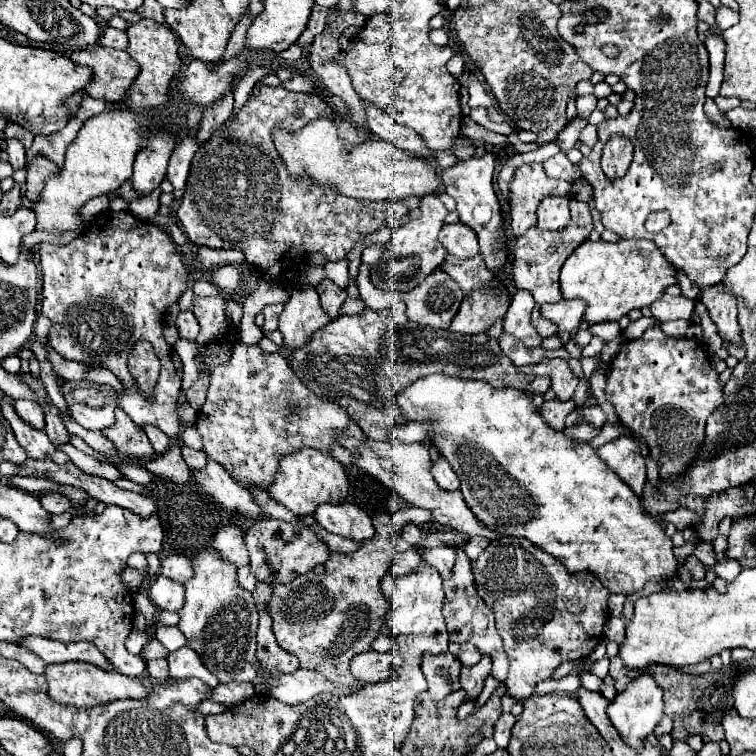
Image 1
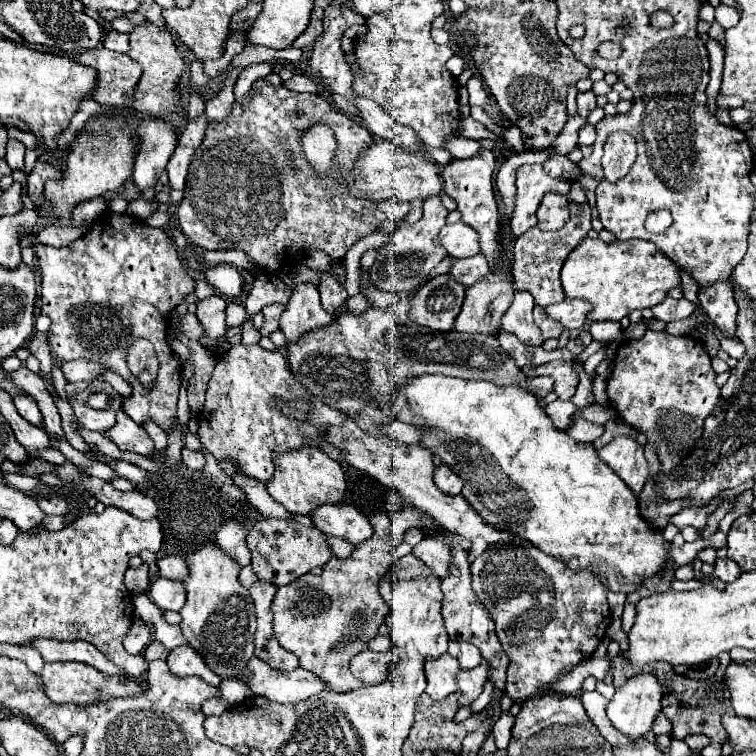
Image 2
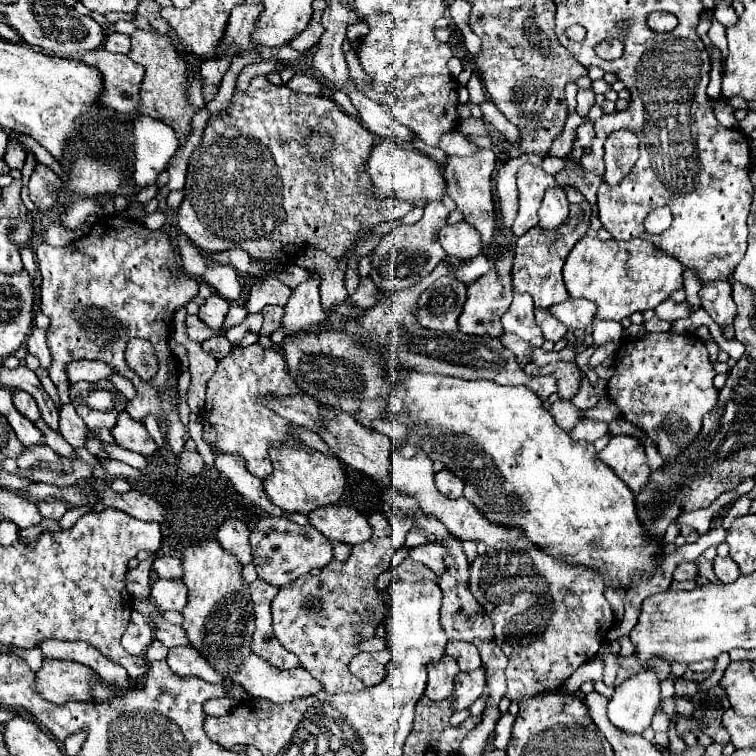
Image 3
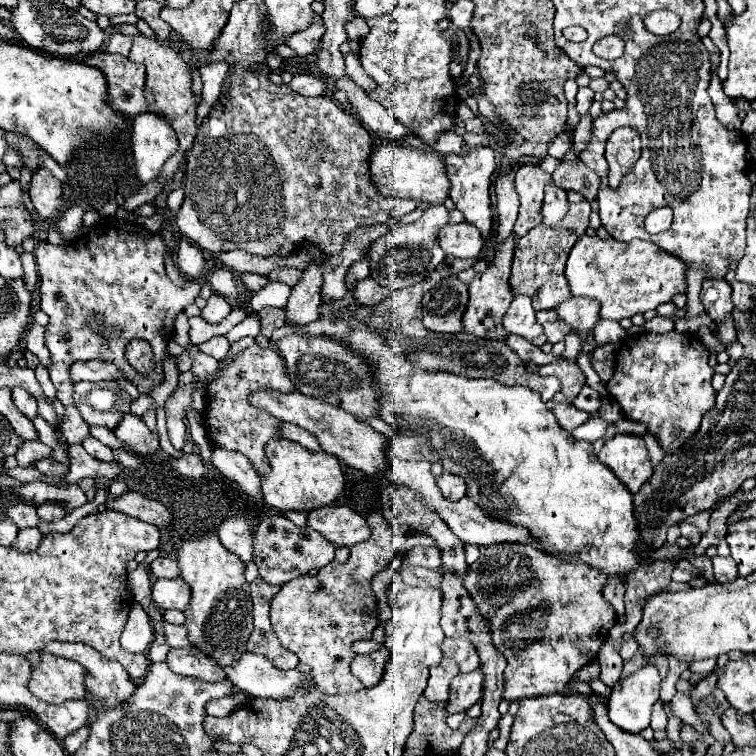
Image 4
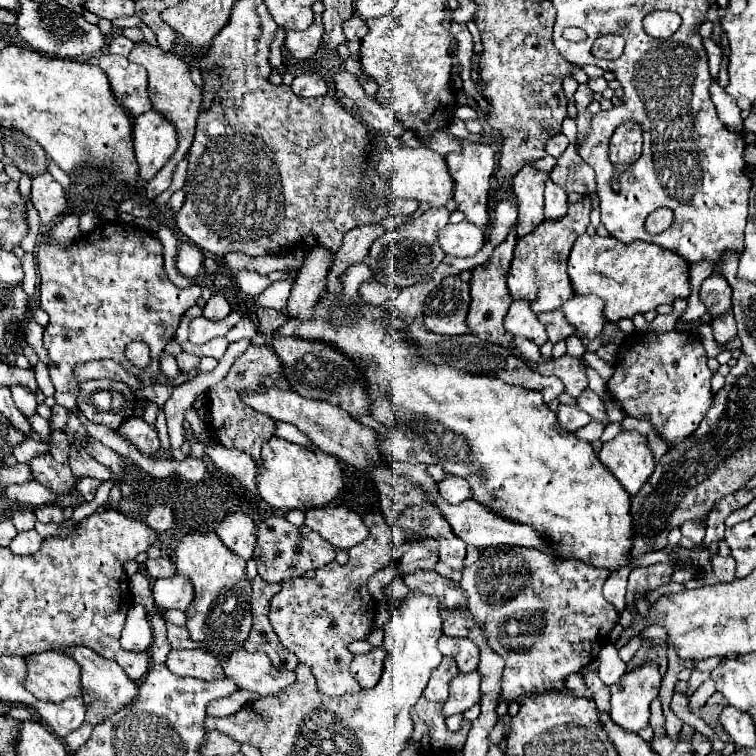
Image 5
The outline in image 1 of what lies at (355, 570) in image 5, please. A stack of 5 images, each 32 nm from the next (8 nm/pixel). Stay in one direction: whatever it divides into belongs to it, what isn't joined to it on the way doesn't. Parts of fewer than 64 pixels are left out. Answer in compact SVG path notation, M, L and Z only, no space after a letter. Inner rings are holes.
M388 512L374 516L374 520L374 538L362 542L354 554L344 556L332 552L324 564L320 582L324 592L314 590L314 572L308 572L290 584L274 584L274 594L268 604L268 612L274 620L274 636L284 650L300 660L300 668L320 672L332 684L346 688L360 684L350 674L350 658L370 650L388 612L388 600L380 592L380 580L393 562L392 521Z

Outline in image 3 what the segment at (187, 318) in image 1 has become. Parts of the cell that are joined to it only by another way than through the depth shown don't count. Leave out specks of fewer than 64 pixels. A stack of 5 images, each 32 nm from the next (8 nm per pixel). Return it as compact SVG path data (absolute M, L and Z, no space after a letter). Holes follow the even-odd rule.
M188 316L186 326L188 326L188 336L194 342L204 342L210 336L214 336L214 330L210 326L206 326L198 316Z

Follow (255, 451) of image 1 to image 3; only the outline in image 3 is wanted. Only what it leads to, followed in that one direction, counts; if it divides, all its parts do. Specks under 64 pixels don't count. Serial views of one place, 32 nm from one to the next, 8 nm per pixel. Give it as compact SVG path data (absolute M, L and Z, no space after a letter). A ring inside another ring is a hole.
M260 344L234 348L226 358L218 360L218 368L214 376L208 380L202 424L204 440L210 444L212 452L232 452L244 456L248 470L264 480L264 476L272 472L272 464L268 458L270 442L298 444L298 440L288 430L290 422L286 422L284 418L276 416L272 410L260 404L258 398L262 394L290 396L302 394L302 390L288 376L284 356L278 350L266 350Z

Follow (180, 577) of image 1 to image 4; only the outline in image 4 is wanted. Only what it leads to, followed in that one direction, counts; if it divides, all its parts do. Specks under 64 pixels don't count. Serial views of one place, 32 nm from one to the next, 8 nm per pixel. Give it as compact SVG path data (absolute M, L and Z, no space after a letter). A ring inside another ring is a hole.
M156 558L154 562L150 562L150 572L156 578L174 578L174 576L180 576L178 562L170 560L170 558Z

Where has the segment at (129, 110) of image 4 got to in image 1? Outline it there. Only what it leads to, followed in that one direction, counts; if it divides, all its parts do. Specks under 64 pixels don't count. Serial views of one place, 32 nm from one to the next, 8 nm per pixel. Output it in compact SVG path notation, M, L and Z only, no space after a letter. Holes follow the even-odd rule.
M92 46L76 50L70 58L80 66L94 70L92 82L88 84L88 96L104 100L108 104L120 104L128 98L128 88L136 80L140 66L128 56L128 52L112 50L106 46Z

